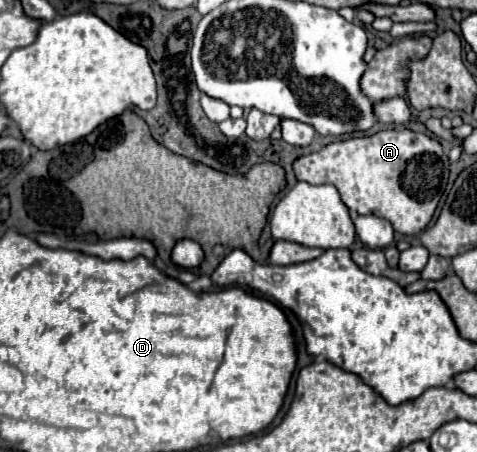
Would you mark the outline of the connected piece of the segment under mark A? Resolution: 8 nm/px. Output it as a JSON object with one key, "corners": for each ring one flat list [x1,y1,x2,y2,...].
{"corners":[[403,127,403,129,383,129,373,135,351,137,351,139,329,143,321,151,295,159,293,171,299,181,307,181,311,185,321,185,321,183,335,185,337,191,341,193,341,201,351,211,357,211,361,215,369,215,369,213,381,215,383,219,391,221,395,231,405,233,405,235,415,235,415,233,421,233,429,225,439,205,441,193,449,177,449,159,437,139]]}

